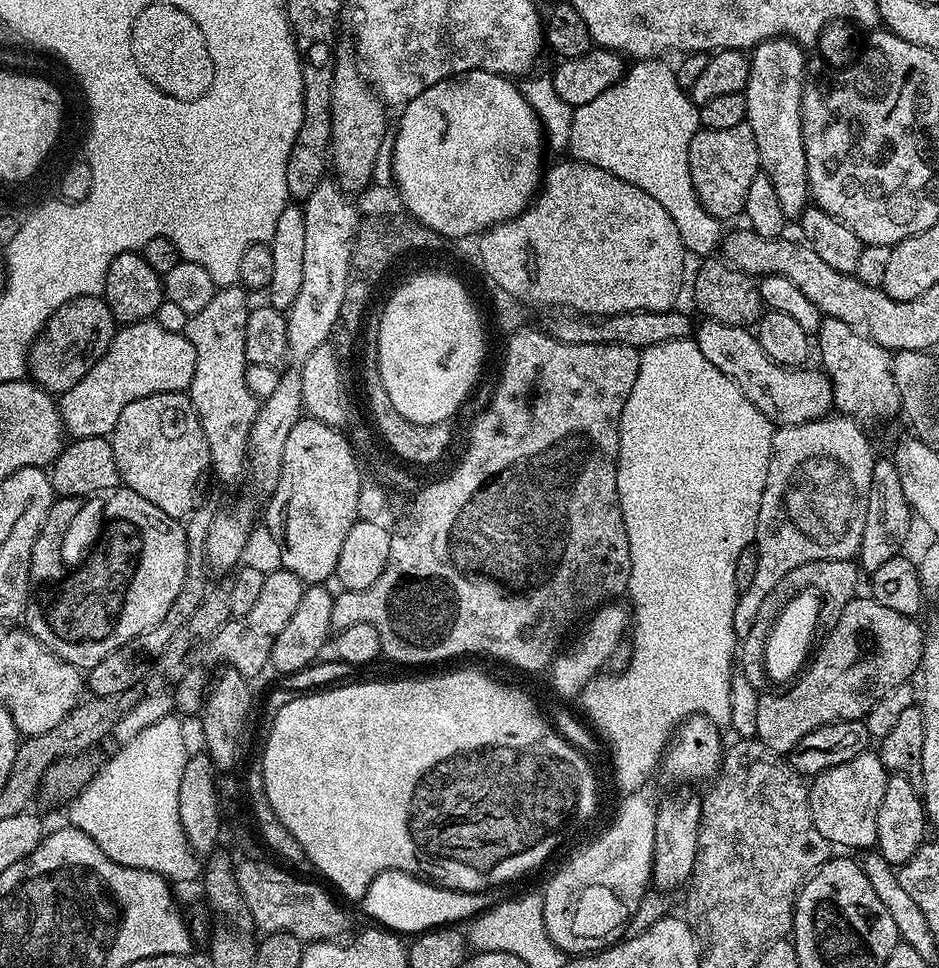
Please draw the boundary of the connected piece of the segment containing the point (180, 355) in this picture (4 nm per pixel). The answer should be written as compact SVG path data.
M155 318L117 327L116 337L110 342L106 354L102 354L102 358L98 358L98 362L90 366L90 374L86 374L86 378L82 378L78 386L59 397L60 416L64 419L65 433L78 440L95 436L111 437L118 422L118 414L122 414L122 410L126 410L130 402L138 402L138 398L146 398L150 394L187 393L194 378L195 361L194 346L188 341L187 335L184 332L164 329Z

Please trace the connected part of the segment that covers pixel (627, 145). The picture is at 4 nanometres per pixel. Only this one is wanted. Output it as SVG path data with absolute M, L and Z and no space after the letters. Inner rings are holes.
M664 58L635 61L610 90L598 94L594 102L586 102L586 106L575 109L572 113L570 152L581 164L593 164L622 178L622 182L630 186L638 186L638 190L646 190L646 194L650 194L650 198L659 202L662 210L674 218L685 253L692 255L693 252L699 258L708 258L715 253L712 252L715 248L717 251L721 247L722 224L709 214L706 206L702 206L690 178L690 142L701 129L700 109L681 87L675 67L671 63L668 65L668 62Z

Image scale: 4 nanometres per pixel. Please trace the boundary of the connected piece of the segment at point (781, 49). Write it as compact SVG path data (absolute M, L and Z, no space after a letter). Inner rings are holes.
M774 36L764 40L751 49L748 62L748 85L743 93L746 98L746 123L754 130L754 138L758 142L758 154L763 175L770 178L774 185L774 195L782 206L782 214L786 214L789 222L799 221L804 211L810 207L808 175L806 174L806 146L802 138L802 90L804 89L804 73L806 71L805 49L787 36Z

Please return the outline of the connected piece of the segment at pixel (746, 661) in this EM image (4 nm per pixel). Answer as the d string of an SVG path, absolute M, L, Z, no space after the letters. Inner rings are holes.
M819 560L818 562L806 562L806 566L798 566L798 570L790 570L770 594L762 601L762 606L758 610L758 619L754 622L754 627L750 634L742 641L738 648L738 672L744 675L744 680L752 688L764 688L770 684L767 670L764 668L764 647L767 645L769 634L772 627L778 622L779 615L782 614L783 608L792 599L792 592L796 588L804 588L808 580L816 580L816 588L824 588L828 592L828 604L832 606L843 606L855 600L860 588L860 576L862 572L852 560Z

